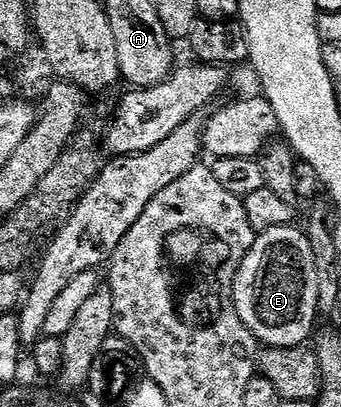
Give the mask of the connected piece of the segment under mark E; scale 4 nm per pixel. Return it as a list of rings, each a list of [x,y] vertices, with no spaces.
[[[286,226],[283,228],[272,228],[266,232],[260,233],[257,240],[251,246],[251,250],[240,260],[236,265],[237,273],[233,276],[233,300],[231,300],[231,307],[237,311],[239,318],[243,322],[243,326],[247,326],[247,330],[251,330],[251,334],[262,345],[270,348],[300,348],[314,335],[315,327],[313,323],[319,317],[319,309],[317,303],[319,302],[319,286],[315,282],[315,262],[311,258],[311,246],[309,245],[308,235],[304,231],[301,232],[297,226]]]

